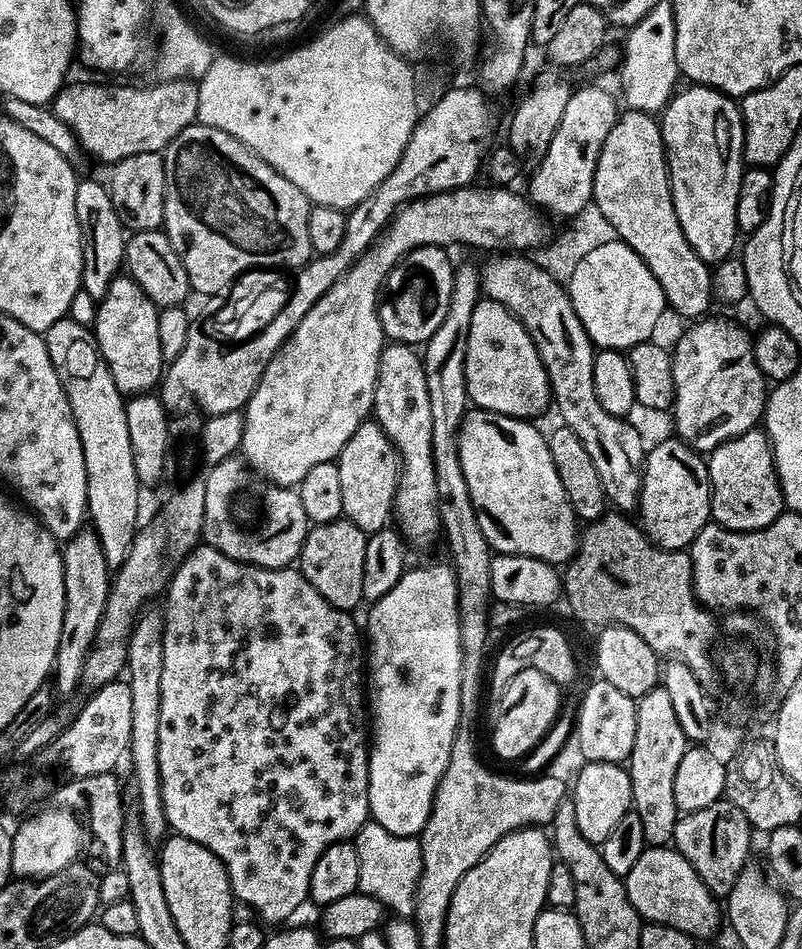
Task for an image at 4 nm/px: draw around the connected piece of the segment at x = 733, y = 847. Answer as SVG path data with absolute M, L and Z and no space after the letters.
M721 798L703 810L683 813L677 819L672 844L676 851L684 855L686 862L694 866L698 878L702 878L713 896L726 898L746 867L748 851L752 848L752 836L754 829L744 811L734 806L731 800Z

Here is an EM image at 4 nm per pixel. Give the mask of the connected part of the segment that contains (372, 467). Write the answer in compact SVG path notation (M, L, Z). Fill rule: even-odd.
M375 422L361 424L350 442L342 446L334 463L338 466L342 485L343 519L358 526L365 534L381 532L390 520L390 505L398 479L398 456L387 434Z

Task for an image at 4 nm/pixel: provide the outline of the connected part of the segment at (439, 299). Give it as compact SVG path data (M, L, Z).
M440 246L415 248L407 252L384 281L378 301L380 325L389 341L409 346L423 345L442 326L450 310L450 294L454 286L454 260Z

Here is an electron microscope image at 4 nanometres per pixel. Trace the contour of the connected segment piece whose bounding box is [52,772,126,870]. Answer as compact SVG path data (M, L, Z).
M99 772L96 775L86 775L73 777L66 781L68 783L62 785L54 794L52 800L55 807L61 807L66 810L75 812L81 817L88 818L88 830L94 836L94 840L89 841L90 854L94 858L104 860L107 869L119 867L123 860L122 852L122 836L126 817L124 817L124 806L122 804L122 792L120 790L121 781L112 772Z

